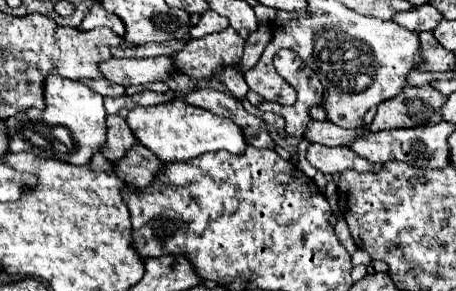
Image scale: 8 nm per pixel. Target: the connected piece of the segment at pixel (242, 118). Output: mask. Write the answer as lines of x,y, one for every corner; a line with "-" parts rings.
197,89
197,91
191,91
183,97
183,101
191,103
191,105
199,105
203,109
209,109
211,113
217,113
221,117
227,117
227,119
233,119
239,127
265,127
263,119
255,117
255,115
249,115
243,105
227,95
225,91
217,91
217,89

